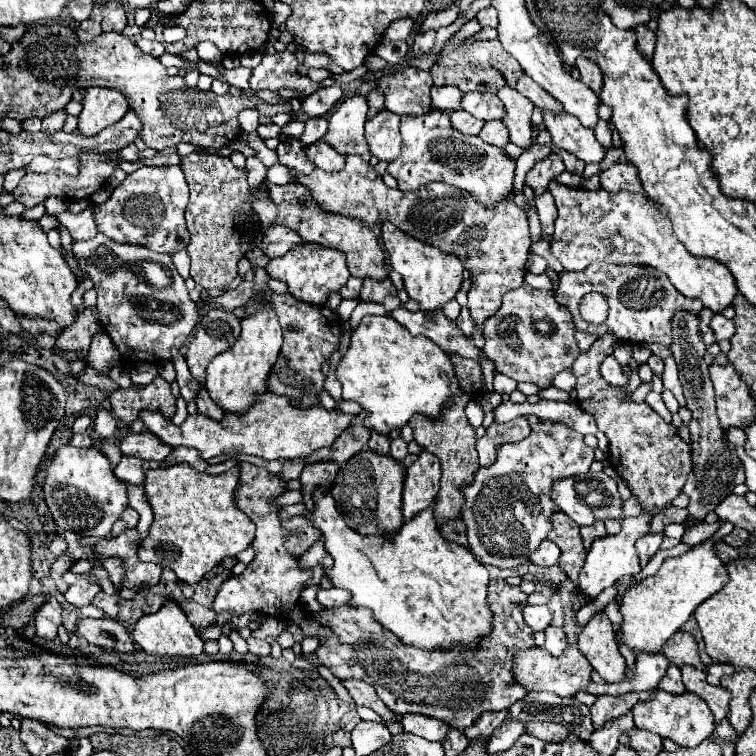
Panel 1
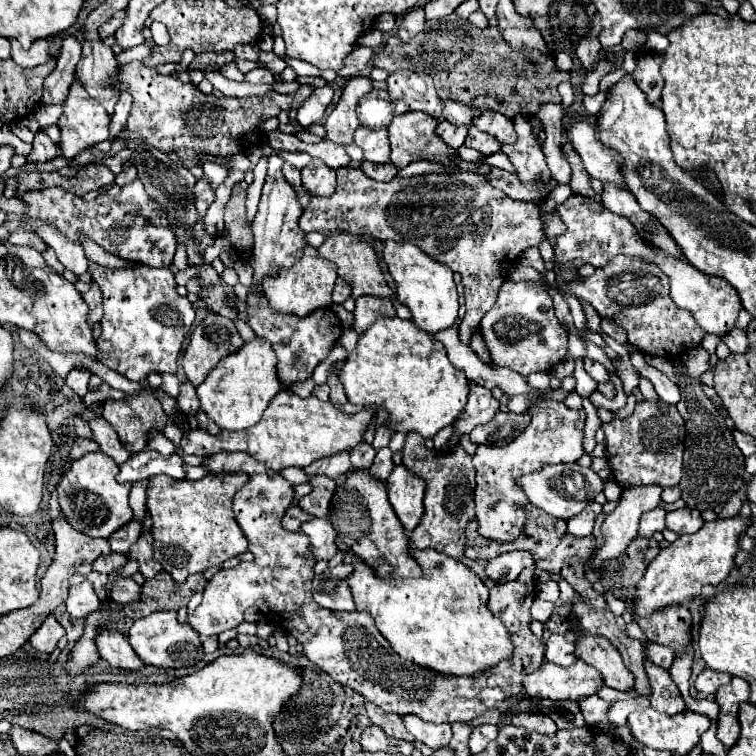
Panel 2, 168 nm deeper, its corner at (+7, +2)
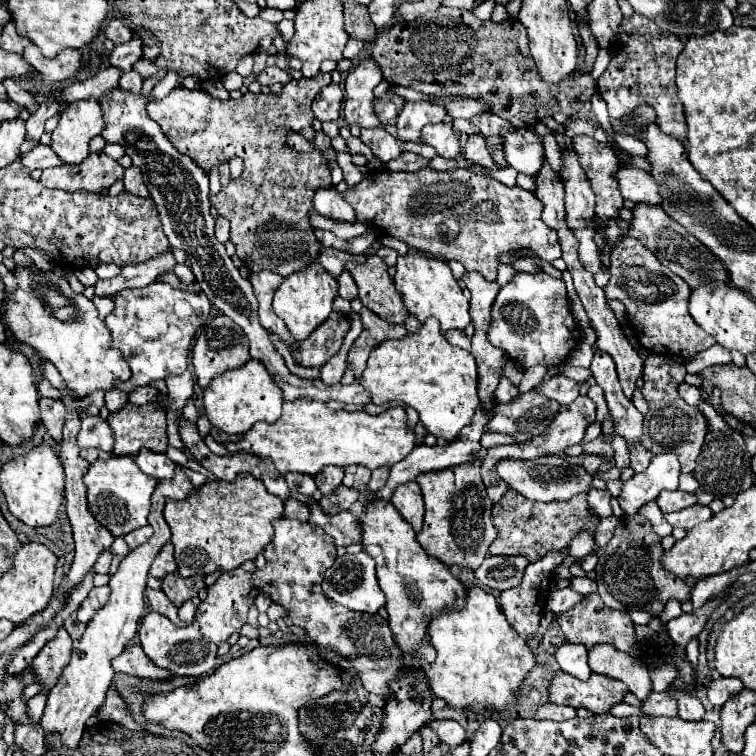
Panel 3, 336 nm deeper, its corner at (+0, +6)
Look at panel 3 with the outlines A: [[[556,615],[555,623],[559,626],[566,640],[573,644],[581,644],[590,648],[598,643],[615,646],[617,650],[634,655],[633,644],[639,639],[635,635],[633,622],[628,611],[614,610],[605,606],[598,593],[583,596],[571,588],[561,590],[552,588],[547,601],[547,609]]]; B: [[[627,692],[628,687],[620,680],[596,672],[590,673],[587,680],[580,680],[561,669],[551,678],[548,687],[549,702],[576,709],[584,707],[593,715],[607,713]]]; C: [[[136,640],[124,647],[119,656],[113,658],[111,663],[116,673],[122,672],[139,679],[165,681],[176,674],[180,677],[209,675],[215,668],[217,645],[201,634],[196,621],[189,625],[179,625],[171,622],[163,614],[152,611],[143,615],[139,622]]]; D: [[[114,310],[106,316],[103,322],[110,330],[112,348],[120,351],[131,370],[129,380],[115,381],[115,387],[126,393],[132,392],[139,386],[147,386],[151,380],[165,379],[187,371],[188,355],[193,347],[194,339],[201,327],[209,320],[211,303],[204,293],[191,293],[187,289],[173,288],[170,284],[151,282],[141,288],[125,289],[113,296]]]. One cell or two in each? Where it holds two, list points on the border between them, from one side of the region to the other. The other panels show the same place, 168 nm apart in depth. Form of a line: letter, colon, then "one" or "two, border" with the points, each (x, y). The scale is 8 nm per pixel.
A: two, border (583, 597), (569, 609), (556, 616)
B: one
C: two, border (137, 641), (143, 651), (157, 665), (173, 674)
D: one

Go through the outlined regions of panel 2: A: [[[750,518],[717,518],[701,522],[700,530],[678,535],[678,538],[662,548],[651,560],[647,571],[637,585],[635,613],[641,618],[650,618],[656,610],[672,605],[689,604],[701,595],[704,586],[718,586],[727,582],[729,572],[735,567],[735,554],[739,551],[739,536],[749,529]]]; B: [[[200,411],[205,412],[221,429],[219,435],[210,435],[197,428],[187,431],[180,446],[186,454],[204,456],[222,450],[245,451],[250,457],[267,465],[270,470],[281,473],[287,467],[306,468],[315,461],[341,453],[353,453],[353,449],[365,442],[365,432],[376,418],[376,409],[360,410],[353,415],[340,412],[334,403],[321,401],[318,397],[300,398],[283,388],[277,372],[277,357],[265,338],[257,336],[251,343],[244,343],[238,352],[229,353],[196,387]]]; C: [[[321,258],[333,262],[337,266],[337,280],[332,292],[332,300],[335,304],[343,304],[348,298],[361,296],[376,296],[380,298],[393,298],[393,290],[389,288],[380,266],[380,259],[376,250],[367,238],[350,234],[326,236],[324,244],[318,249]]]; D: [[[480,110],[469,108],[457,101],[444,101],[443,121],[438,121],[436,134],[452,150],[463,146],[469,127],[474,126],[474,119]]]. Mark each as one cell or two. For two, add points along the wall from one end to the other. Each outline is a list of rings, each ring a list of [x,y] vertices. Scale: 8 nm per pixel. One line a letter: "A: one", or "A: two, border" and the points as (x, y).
A: one
B: two, border (283, 388), (272, 398), (262, 413), (260, 420), (252, 426), (239, 431), (221, 429)
C: two, border (338, 277), (349, 286), (351, 296)
D: two, border (443, 119), (454, 125), (466, 125), (468, 127)

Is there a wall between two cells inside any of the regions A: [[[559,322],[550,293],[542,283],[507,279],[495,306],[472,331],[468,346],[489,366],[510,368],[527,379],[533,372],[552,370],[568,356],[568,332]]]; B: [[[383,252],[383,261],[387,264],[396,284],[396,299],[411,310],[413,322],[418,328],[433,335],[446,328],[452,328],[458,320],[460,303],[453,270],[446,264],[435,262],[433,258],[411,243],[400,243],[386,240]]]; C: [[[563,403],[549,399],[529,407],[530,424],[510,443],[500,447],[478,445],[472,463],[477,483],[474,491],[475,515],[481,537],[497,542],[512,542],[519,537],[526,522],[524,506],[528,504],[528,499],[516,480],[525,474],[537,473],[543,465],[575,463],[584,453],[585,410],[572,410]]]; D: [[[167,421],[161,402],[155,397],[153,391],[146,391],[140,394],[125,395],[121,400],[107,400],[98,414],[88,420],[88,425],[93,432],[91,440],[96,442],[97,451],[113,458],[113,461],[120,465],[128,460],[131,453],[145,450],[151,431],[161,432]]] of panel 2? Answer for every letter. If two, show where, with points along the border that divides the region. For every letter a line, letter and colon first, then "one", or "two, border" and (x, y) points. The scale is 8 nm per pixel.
A: two, border (479, 326), (486, 352), (496, 366)
B: one
C: one
D: two, border (98, 414), (114, 430), (120, 442), (132, 452)

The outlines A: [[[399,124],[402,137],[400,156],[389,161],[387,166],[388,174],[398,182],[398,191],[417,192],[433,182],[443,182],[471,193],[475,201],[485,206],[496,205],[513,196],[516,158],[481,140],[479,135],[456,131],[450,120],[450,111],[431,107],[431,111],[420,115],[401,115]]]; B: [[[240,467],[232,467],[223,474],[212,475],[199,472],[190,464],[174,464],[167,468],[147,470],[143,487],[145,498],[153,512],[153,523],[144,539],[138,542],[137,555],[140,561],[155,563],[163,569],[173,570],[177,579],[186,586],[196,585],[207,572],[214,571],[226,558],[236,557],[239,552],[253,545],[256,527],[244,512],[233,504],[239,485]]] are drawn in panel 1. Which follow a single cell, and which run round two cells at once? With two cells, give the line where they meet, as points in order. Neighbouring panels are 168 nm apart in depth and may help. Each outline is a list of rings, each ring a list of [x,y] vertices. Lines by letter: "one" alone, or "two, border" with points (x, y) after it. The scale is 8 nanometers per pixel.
A: one
B: one

